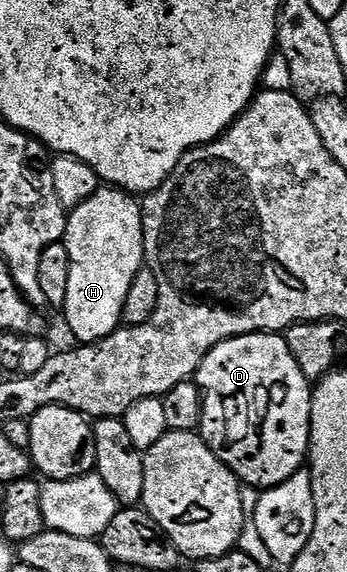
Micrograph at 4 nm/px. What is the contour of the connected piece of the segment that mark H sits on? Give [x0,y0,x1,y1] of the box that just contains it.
[64,186,146,344]

